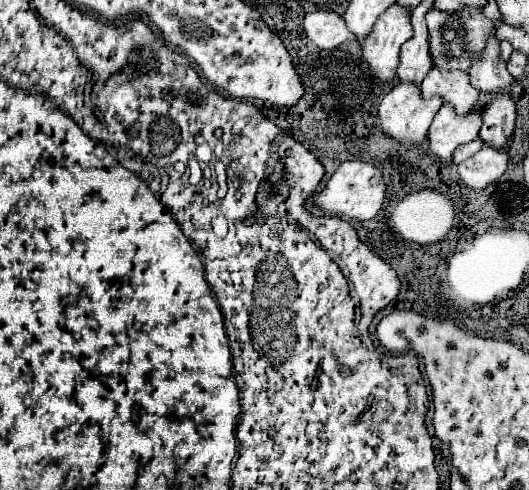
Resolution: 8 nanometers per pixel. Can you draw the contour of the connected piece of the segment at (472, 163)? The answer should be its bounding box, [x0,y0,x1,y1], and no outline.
[458,145,508,189]

